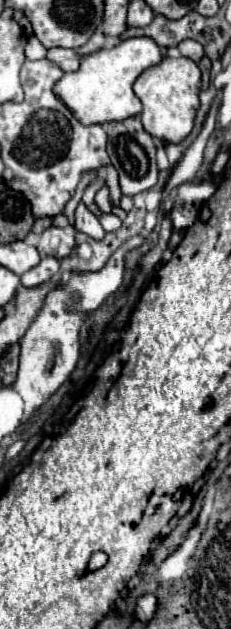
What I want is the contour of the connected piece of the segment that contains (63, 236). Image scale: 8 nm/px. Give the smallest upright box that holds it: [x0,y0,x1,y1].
[37,227,77,259]

